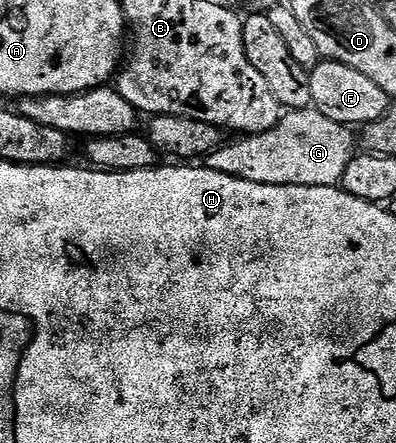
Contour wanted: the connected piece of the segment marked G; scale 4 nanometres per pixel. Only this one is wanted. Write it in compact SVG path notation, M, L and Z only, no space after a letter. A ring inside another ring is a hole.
M312 107L286 112L271 131L241 135L233 140L237 141L226 140L208 154L204 168L264 185L337 185L355 155L354 130L335 123L335 119L327 119L327 115Z

